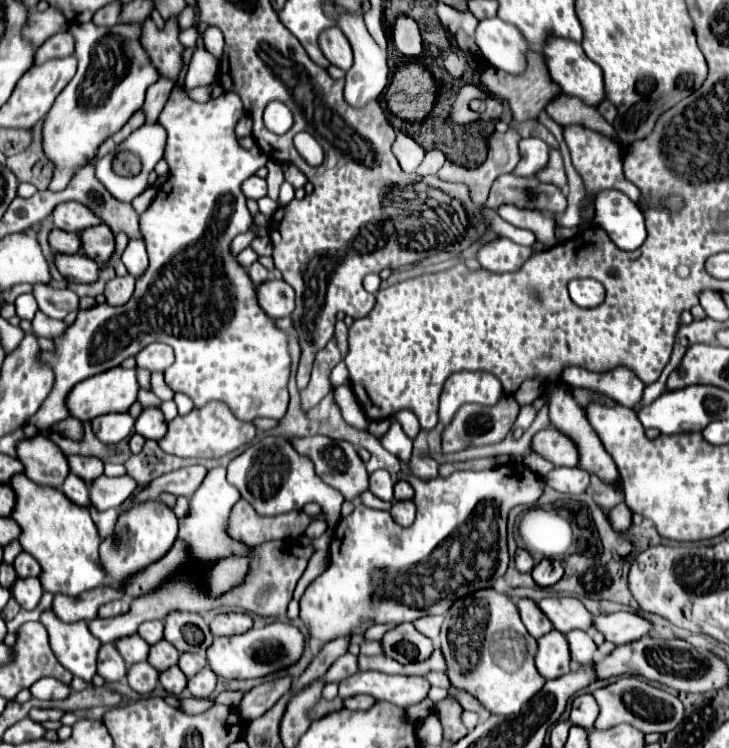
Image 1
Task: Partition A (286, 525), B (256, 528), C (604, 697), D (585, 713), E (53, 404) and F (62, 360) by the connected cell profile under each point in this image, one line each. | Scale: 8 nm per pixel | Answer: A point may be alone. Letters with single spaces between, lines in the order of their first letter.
A B
C
D
E F

